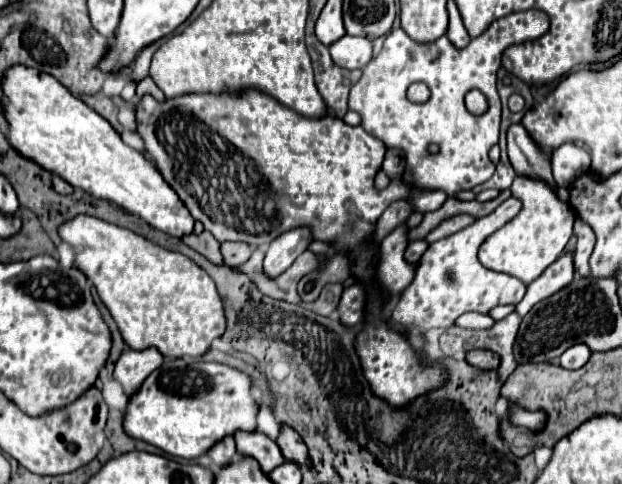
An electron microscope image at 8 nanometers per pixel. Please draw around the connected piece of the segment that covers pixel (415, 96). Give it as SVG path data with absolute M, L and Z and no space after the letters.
M422 82L410 84L410 88L407 90L407 98L414 103L424 103L428 100L428 96L430 96L430 90Z

